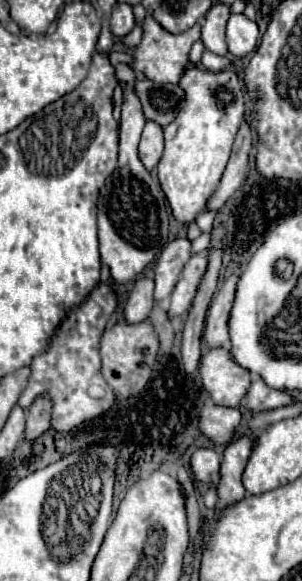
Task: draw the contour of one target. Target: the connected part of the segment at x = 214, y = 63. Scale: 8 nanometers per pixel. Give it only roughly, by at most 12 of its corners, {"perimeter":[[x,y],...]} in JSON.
{"perimeter":[[206,51],[202,63],[208,71],[230,67],[228,57]]}

